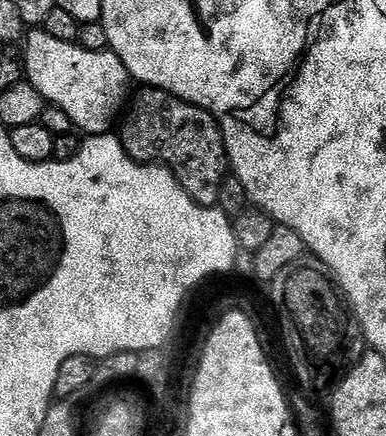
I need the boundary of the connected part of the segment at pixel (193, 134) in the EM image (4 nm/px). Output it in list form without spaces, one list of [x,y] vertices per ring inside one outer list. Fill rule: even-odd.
[[[143,87],[138,91],[122,118],[123,130],[117,133],[127,154],[141,165],[162,165],[168,169],[197,204],[218,206],[221,183],[229,176],[229,162],[215,116],[163,89]]]

